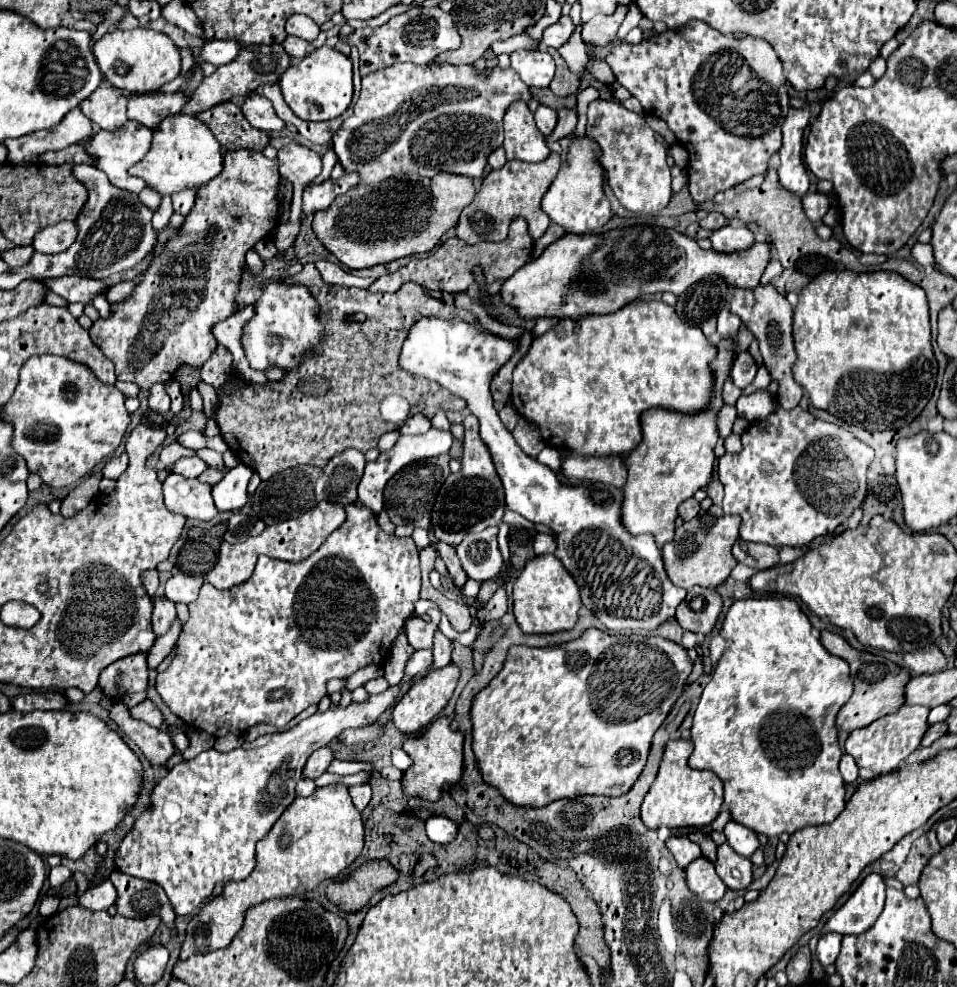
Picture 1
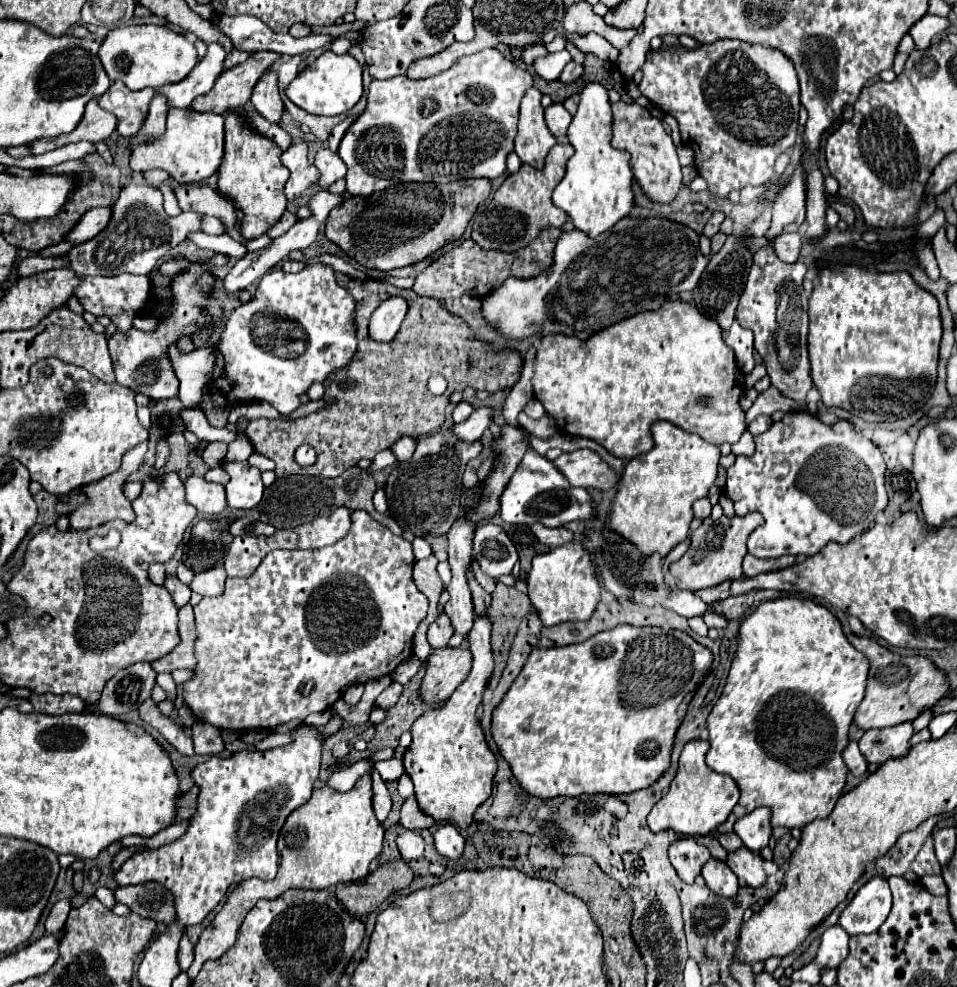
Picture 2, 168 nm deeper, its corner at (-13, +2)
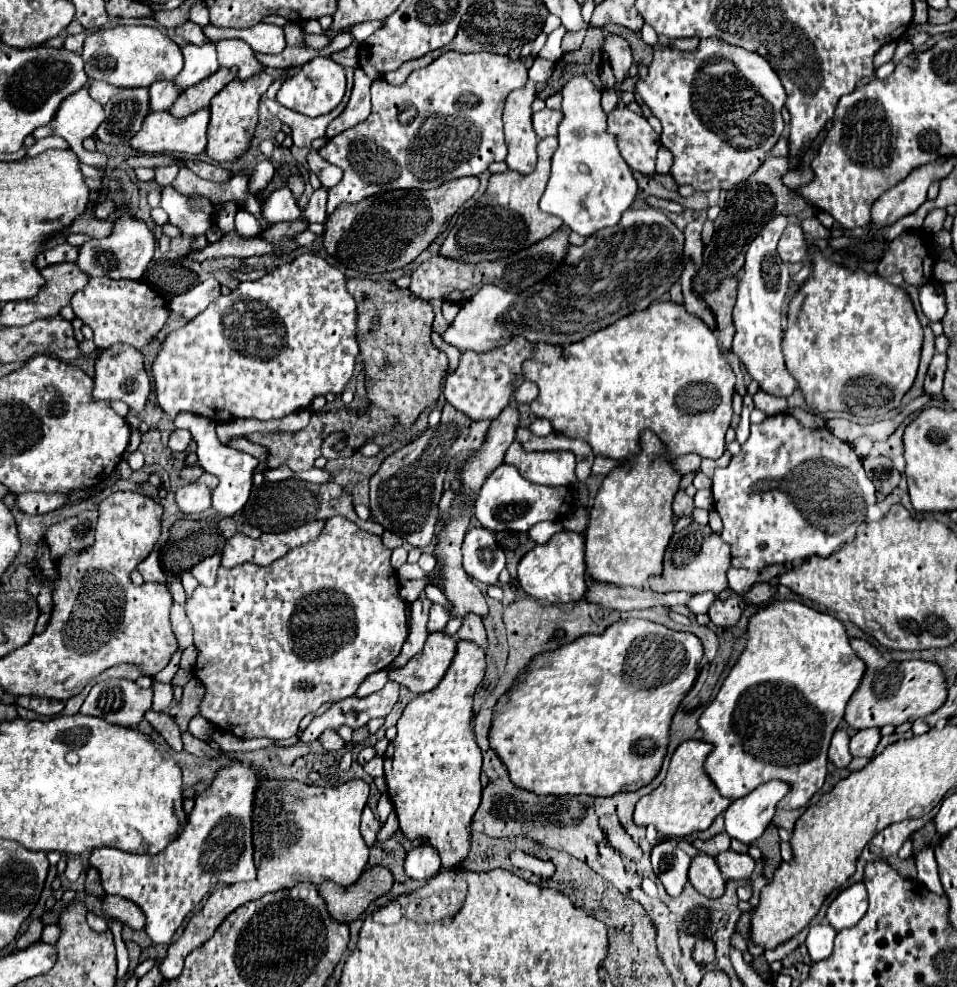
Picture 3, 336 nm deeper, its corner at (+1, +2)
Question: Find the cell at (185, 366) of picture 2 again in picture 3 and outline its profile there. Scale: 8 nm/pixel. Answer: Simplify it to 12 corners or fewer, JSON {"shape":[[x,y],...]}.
{"shape":[[182,412],[204,472],[218,476],[212,506],[240,512],[252,490],[254,456],[218,442],[214,420]]}

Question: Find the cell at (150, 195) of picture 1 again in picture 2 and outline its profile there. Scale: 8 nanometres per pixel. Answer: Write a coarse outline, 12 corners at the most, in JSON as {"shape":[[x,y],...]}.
{"shape":[[146,170],[142,176],[156,188],[170,178],[164,170]]}

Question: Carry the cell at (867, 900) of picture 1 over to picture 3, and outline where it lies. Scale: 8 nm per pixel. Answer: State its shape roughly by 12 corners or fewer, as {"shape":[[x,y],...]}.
{"shape":[[862,882],[842,890],[828,906],[834,930],[854,926],[868,910]]}

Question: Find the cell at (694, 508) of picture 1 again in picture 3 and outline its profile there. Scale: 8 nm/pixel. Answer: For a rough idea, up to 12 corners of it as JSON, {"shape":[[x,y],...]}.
{"shape":[[680,488],[674,496],[674,516],[688,516],[694,510],[692,498]]}

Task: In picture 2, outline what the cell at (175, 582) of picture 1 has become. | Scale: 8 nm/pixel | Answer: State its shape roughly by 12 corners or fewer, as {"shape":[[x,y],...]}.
{"shape":[[224,568],[198,572],[188,586],[202,596],[218,596]]}

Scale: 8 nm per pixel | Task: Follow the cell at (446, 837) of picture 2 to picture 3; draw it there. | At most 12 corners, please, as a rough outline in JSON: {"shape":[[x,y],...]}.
{"shape":[[418,846],[404,858],[412,880],[428,880],[440,868],[430,846]]}

